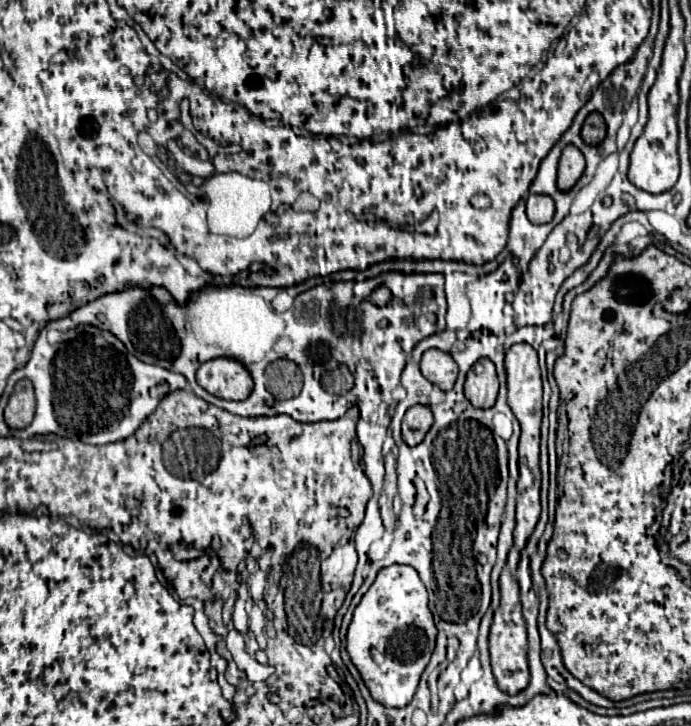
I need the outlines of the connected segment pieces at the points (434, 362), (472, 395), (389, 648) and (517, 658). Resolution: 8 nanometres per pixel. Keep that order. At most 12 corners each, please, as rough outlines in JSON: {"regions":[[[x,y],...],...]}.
{"regions":[[[428,350],[420,370],[440,390],[448,392],[458,376],[450,354]],[[478,360],[464,384],[474,408],[492,408],[498,396],[496,368]],[[382,568],[346,650],[374,700],[406,706],[436,646],[414,568]],[[502,598],[490,626],[498,686],[518,694],[530,680],[520,598]]]}

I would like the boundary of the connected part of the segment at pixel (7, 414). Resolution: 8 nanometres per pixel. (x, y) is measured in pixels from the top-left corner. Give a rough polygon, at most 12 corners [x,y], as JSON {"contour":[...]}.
{"contour":[[20,380],[4,410],[10,428],[26,428],[36,410],[30,380]]}

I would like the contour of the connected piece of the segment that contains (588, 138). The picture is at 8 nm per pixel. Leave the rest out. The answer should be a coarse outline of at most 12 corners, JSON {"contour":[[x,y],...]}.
{"contour":[[591,113],[582,126],[582,138],[600,146],[606,138],[606,122]]}

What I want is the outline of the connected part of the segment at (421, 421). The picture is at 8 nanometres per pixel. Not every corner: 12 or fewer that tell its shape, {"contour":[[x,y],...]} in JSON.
{"contour":[[412,406],[402,420],[402,438],[412,448],[434,418],[426,406]]}

